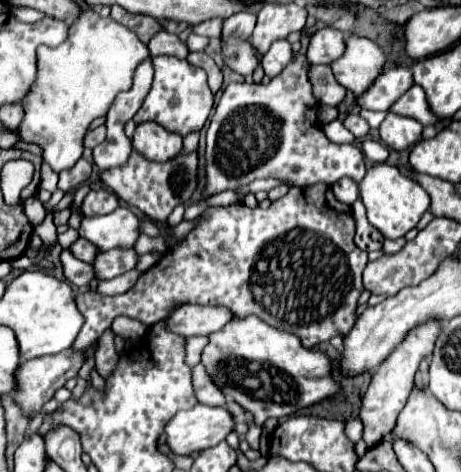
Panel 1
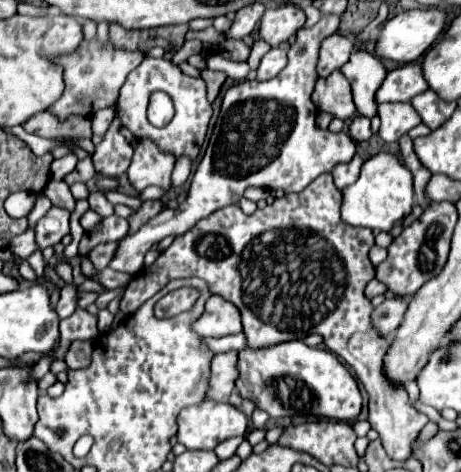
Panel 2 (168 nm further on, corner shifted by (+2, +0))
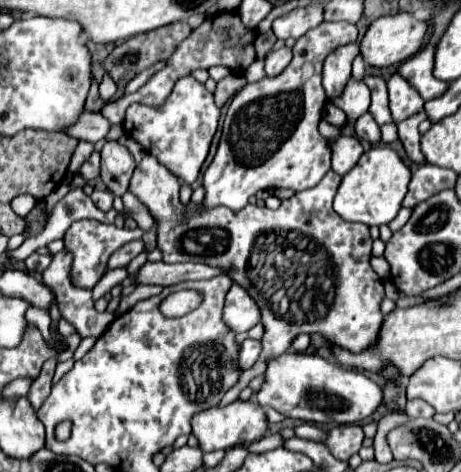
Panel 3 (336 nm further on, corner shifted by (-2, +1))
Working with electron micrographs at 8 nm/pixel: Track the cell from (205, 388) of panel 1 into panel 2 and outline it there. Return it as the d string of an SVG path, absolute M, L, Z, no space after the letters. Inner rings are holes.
M227 352L227 354L215 354L211 360L211 374L207 380L207 398L209 400L227 400L229 394L235 388L235 370L237 362L237 352Z

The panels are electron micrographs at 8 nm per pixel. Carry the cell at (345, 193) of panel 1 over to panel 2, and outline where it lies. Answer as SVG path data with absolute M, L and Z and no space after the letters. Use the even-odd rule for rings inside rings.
M355 156L351 162L335 166L335 170L331 172L333 174L333 180L335 180L335 186L339 190L345 190L347 186L351 186L351 182L355 182L355 178L359 178L361 164L363 164L363 160L359 156Z

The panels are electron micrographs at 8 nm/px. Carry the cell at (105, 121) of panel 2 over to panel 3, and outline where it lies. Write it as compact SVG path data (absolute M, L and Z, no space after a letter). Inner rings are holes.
M223 11L223 13L217 13L213 17L207 17L199 27L195 27L191 31L191 35L187 39L183 39L179 43L179 47L173 51L173 55L167 59L167 65L157 71L155 75L149 77L149 81L135 93L131 95L125 95L125 97L119 97L119 99L113 99L109 101L105 107L103 107L103 115L113 123L113 125L119 125L125 117L125 111L129 105L133 103L145 103L145 105L161 105L161 101L167 99L167 95L171 93L175 81L179 77L185 77L189 73L193 73L195 69L209 69L209 67L215 67L215 65L221 65L221 67L227 67L229 71L233 73L245 73L247 67L255 61L255 37L257 33L253 29L247 29L241 21L239 21L239 13L237 11Z

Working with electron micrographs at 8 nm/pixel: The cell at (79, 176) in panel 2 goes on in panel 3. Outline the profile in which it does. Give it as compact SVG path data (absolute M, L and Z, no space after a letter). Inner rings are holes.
M93 151L93 155L83 163L83 167L79 169L79 173L81 173L87 181L97 179L97 177L99 177L99 165L101 165L101 157L99 157L97 151Z

